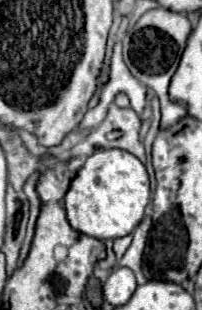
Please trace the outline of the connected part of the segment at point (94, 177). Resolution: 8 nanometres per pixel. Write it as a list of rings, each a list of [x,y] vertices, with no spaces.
[[[97,150],[79,168],[77,178],[65,196],[65,210],[69,224],[93,238],[115,240],[129,236],[135,226],[143,220],[145,210],[151,202],[149,174],[139,158],[123,150]]]

